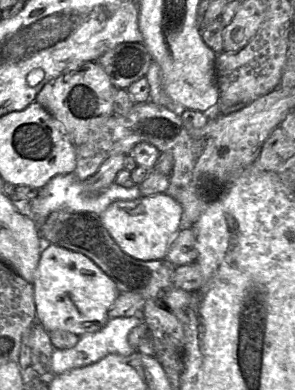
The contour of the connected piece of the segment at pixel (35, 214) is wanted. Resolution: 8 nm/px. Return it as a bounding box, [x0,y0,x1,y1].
[28,173,141,223]

